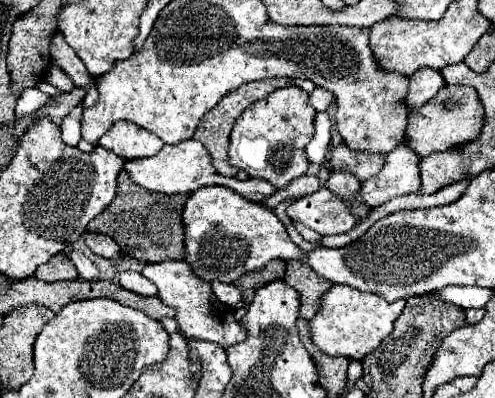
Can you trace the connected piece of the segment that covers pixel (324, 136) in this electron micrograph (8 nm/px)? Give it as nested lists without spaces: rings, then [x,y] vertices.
[[[318,112],[316,120],[314,120],[314,126],[316,126],[316,134],[310,140],[310,144],[306,146],[306,154],[308,154],[310,162],[322,164],[324,158],[326,158],[328,146],[330,146],[330,128],[332,128],[332,124],[330,124],[328,114],[326,112]]]

